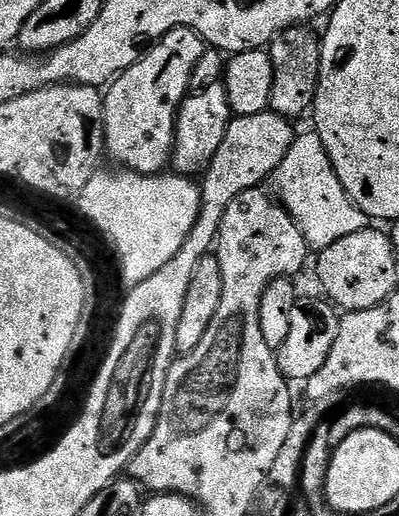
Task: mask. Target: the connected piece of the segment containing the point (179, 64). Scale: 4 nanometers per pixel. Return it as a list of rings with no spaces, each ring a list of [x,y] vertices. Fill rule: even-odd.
[[[174,29],[151,45],[142,58],[111,81],[102,98],[106,153],[123,161],[131,173],[158,175],[174,156],[178,108],[191,92],[190,80],[208,46],[193,29]]]

